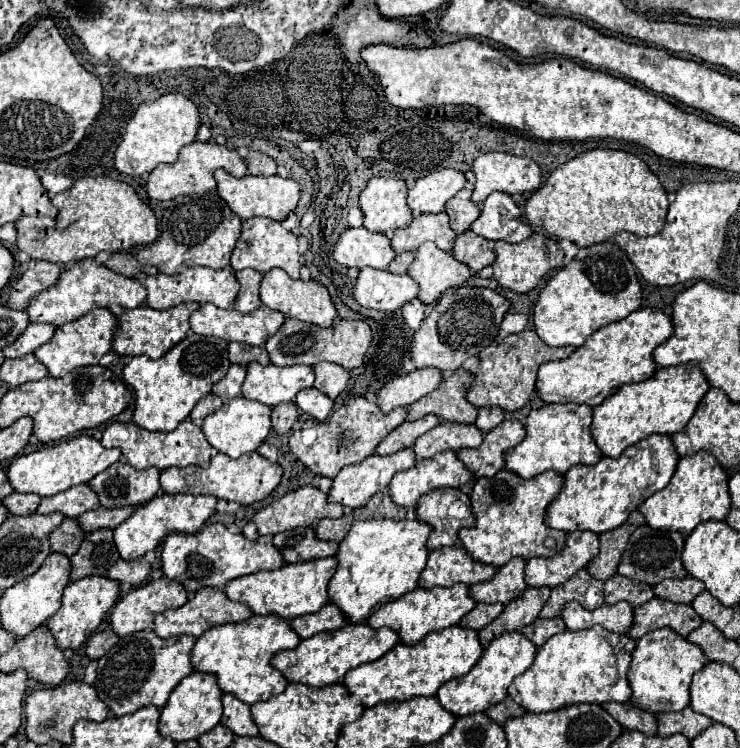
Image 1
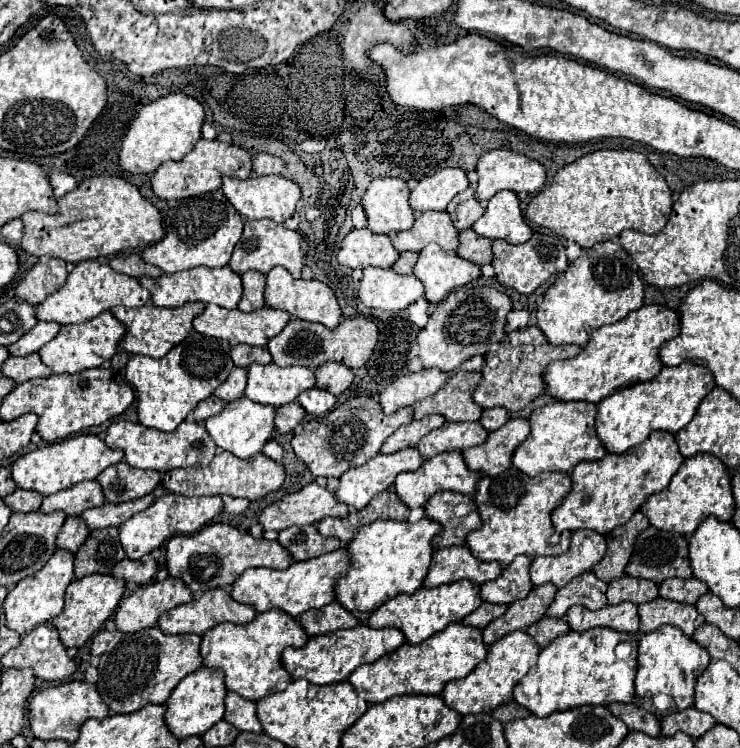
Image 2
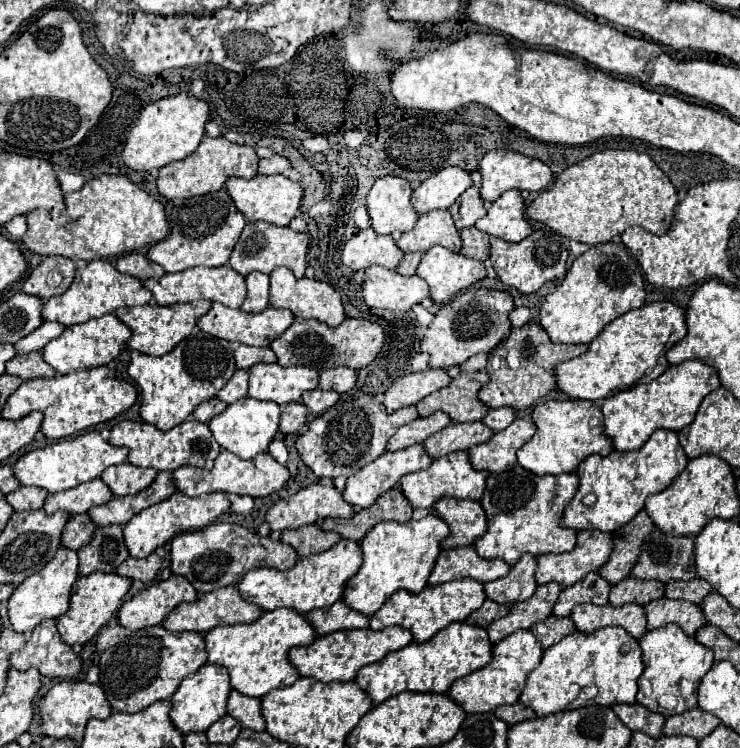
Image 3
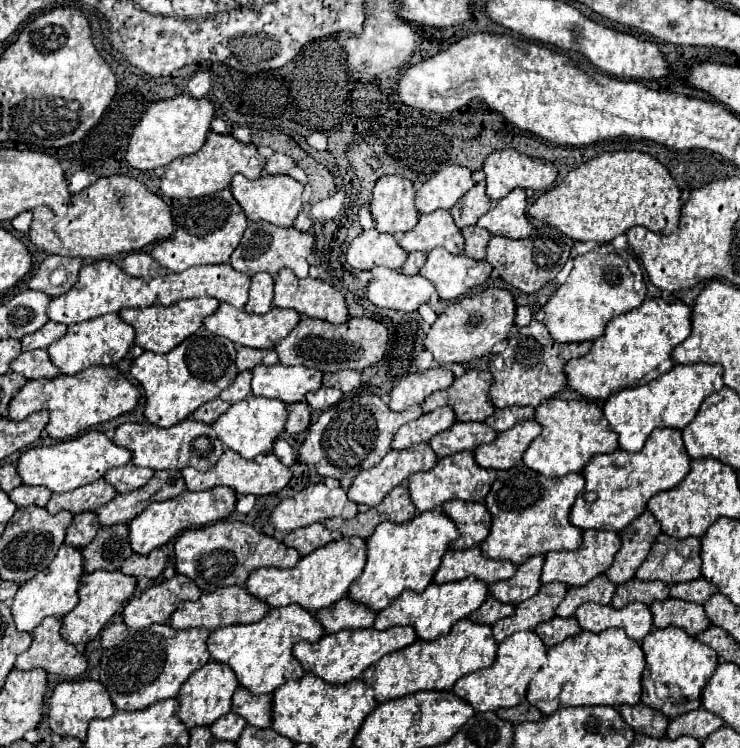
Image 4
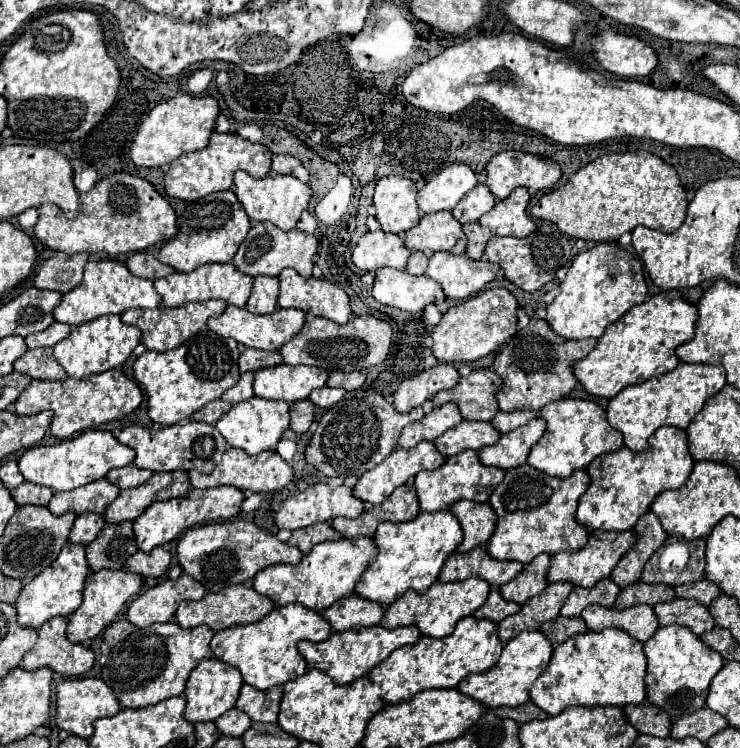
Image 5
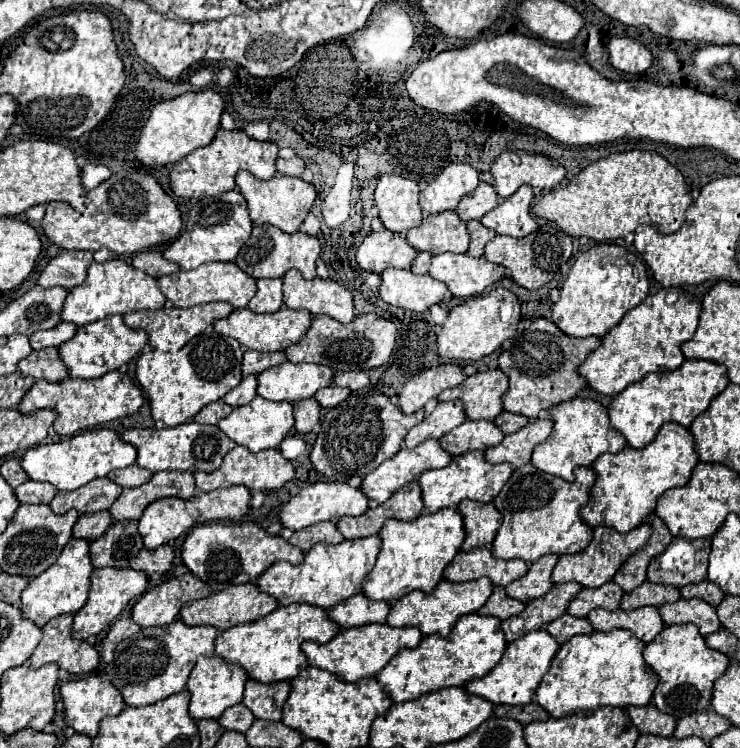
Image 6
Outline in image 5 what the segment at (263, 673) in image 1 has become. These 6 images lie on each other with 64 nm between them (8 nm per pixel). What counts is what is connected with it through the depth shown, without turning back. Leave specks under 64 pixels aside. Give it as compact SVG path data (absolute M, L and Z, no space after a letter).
M288 604L280 608L276 606L256 624L232 626L216 632L210 642L210 648L214 650L214 656L218 660L238 668L242 672L244 682L258 690L268 690L272 686L286 684L288 680L294 680L296 676L302 676L306 672L306 660L300 658L298 652L300 640L322 642L328 636L332 636L332 626L328 626L328 620L324 620L322 614L302 604Z

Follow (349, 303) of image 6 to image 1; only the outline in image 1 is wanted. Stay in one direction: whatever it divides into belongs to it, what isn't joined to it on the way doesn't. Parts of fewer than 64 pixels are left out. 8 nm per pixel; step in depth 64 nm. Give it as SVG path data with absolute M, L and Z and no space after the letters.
M274 268L264 274L262 286L260 286L260 300L264 306L272 310L280 310L286 318L296 318L302 322L310 322L322 328L330 328L334 324L334 318L338 316L338 310L330 298L330 292L324 284L316 280L292 280L284 270Z

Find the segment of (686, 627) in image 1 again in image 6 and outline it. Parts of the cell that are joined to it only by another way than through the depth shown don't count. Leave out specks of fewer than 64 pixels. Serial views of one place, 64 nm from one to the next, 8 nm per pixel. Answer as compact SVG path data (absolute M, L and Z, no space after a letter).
M678 600L672 604L662 604L658 610L666 626L692 622L700 628L702 636L708 636L722 628L716 616L716 608L710 604L704 604L704 600Z

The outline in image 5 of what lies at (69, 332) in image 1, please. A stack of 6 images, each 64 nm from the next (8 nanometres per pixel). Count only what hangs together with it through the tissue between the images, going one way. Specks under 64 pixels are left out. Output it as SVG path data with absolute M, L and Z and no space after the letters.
M102 316L98 320L90 320L88 324L74 326L70 336L54 346L54 358L72 378L90 378L94 374L102 374L106 370L122 366L134 348L140 344L142 332L136 326L128 326L120 320L120 316Z

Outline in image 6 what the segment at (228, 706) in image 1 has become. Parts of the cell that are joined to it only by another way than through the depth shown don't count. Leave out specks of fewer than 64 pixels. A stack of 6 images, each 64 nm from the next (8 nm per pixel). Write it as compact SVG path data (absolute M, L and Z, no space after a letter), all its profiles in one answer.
M256 680L246 682L246 692L242 704L248 706L256 718L262 720L282 720L282 708L286 696L290 694L290 682L282 680L276 684L256 684Z

